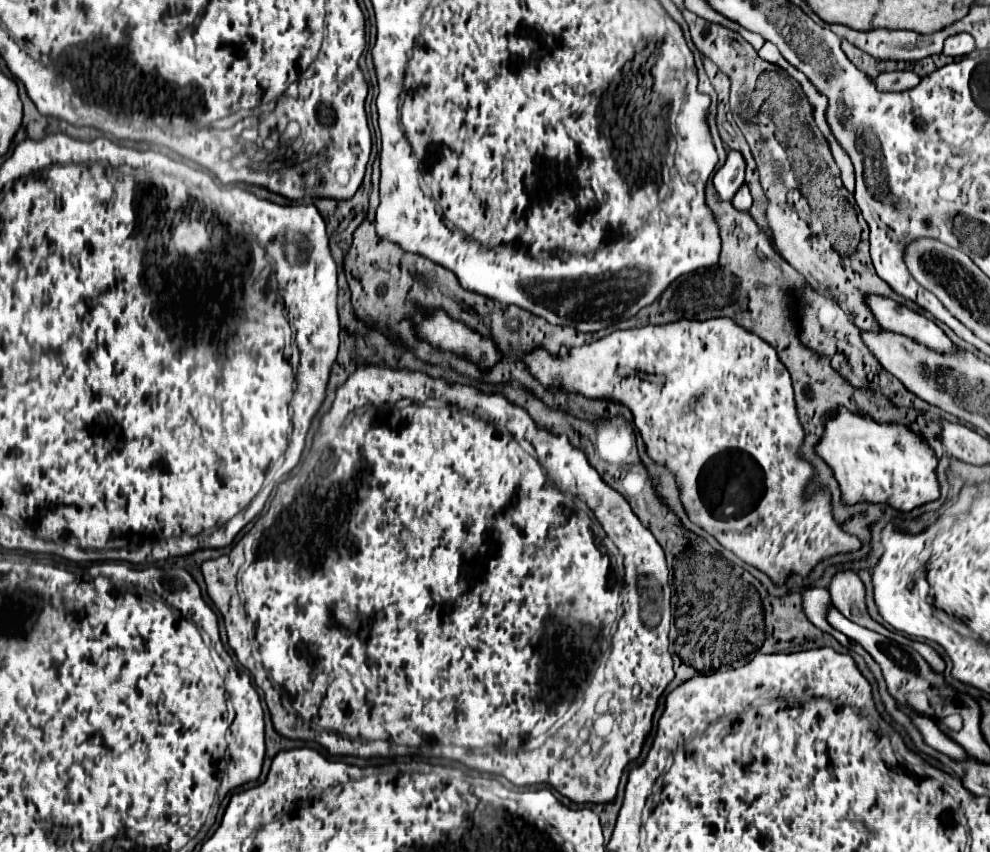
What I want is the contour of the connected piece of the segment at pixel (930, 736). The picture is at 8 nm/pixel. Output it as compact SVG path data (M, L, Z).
M910 714L910 716L914 718L914 724L920 728L924 740L932 748L948 754L950 758L964 758L966 756L966 752L960 750L960 746L954 740L946 738L946 734L942 734L942 730L938 730L938 726L934 726L934 722L930 722L930 718L918 718L918 714Z

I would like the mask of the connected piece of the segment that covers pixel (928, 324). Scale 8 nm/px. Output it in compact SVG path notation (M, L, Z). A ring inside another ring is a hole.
M868 296L866 302L884 330L912 338L914 342L938 354L950 354L956 350L954 348L956 344L952 344L948 336L932 320L924 318L922 314L908 310L906 306L900 306L898 302L890 298L882 298L882 296Z

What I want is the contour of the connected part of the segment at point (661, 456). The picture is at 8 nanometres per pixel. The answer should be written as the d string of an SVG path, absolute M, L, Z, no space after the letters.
M714 318L704 322L678 320L658 326L648 324L612 332L592 344L570 348L556 356L538 346L532 352L524 352L520 360L550 392L566 390L590 400L610 400L626 406L632 412L634 426L642 434L646 454L674 474L688 518L714 536L722 548L764 572L776 586L784 584L792 574L808 576L824 558L860 550L862 542L834 522L830 494L826 490L804 500L812 466L796 454L804 430L796 416L790 374L770 344L734 320Z

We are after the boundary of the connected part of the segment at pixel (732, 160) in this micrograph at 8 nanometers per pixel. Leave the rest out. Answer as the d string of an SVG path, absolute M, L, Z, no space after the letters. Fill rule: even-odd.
M730 150L724 166L714 174L714 186L720 198L732 200L738 186L744 184L744 158L738 150Z

